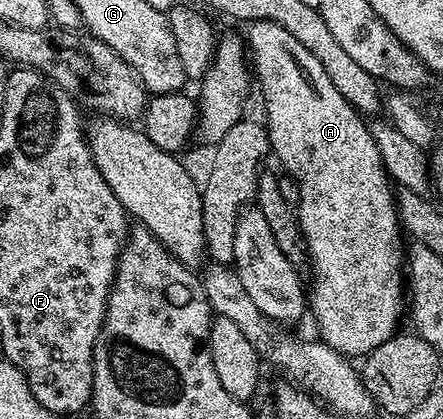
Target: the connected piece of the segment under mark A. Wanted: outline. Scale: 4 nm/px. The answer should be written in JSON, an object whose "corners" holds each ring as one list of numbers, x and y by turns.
{"corners":[[256,20,249,25,250,28,244,33,244,38,248,43,252,55,252,68,256,73,256,80,262,83,262,100,266,103,266,120,264,127,270,135,270,149,273,159,278,159,286,167,288,175,294,179,294,184,298,187,298,200,296,196,296,211,298,213,298,225,302,231,302,243,305,255,310,260,310,272,314,277,308,280,308,312,318,323,317,335,323,344,330,348,335,348,347,358,364,358,376,346,388,342,399,331,398,319,404,316,404,244,402,248,403,233,400,231,398,222,398,209,396,207,396,196,392,191,392,181,386,175,386,167,380,158,380,150,376,150,376,142,370,133,370,124,365,120,363,113,357,112,352,105,332,86,332,78,328,78,328,70,316,62,316,58,296,38,276,22,267,20]]}

